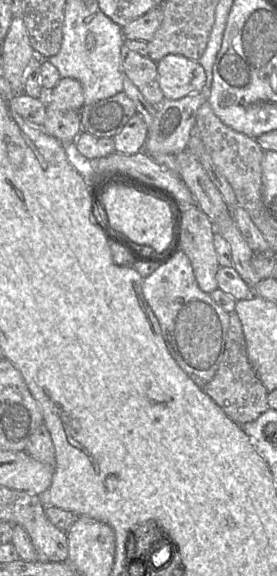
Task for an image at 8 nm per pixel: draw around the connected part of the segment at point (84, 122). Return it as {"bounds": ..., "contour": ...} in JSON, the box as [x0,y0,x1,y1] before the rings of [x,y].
{"bounds":[79,91,136,138],"contour":[[[122,91],[112,97],[84,105],[79,116],[82,131],[100,138],[113,138],[136,113],[135,104]]]}

